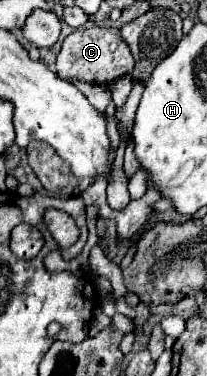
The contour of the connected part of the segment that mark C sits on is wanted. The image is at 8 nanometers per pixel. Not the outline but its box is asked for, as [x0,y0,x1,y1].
[56,27,134,87]

